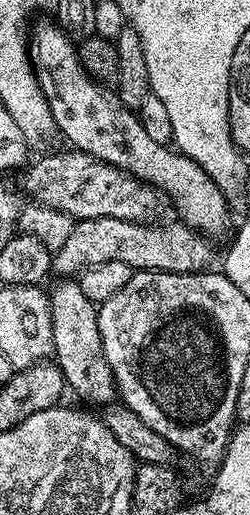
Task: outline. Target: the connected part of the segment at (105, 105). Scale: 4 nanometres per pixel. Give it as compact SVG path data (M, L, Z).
M53 21L42 22L38 27L31 29L28 34L28 49L30 52L30 65L34 68L34 78L38 81L40 92L50 109L51 123L67 138L69 145L76 150L82 150L85 154L99 158L101 162L107 162L122 170L141 182L153 186L159 193L174 198L174 210L179 214L181 221L191 230L197 230L203 236L218 234L226 226L226 214L228 207L226 197L222 195L222 189L214 183L192 159L179 154L177 149L169 145L161 146L156 140L148 140L148 132L144 132L141 120L131 107L125 106L118 99L117 93L105 85L99 84L91 78L90 73L82 67L82 61L78 58L75 43Z

